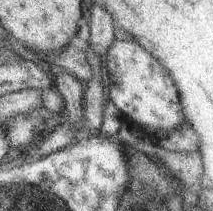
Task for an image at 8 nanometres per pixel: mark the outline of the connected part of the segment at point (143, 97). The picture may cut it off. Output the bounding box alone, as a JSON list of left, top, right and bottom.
[106,39,185,132]

